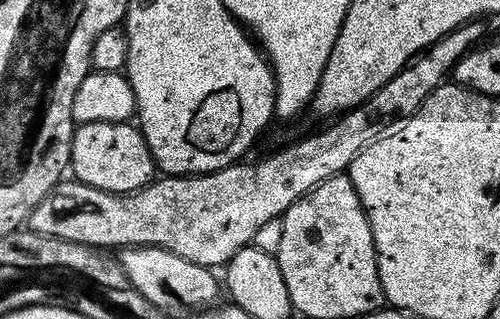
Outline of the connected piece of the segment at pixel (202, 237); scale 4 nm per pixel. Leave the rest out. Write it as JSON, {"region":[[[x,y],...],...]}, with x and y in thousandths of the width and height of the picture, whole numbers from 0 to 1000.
{"region":[[[946,66],[942,72],[926,72],[922,85],[912,85],[900,103],[892,103],[876,129],[862,135],[846,166],[832,176],[824,194],[814,197],[808,213],[794,229],[788,241],[780,241],[780,254],[772,254],[772,266],[764,266],[750,285],[750,292],[732,313],[730,323],[718,323],[712,335],[704,335],[698,348],[686,351],[678,367],[666,370],[664,386],[658,398],[648,398],[642,411],[632,411],[626,423],[616,423],[610,436],[600,436],[594,448],[584,448],[578,461],[568,461],[562,473],[552,473],[546,486],[536,486],[530,498],[520,498],[514,511],[488,511],[496,505],[474,505],[462,511],[456,524],[446,524],[440,536],[416,536],[408,549],[328,549],[326,555],[306,558],[302,574],[294,574],[292,583],[280,586],[274,599],[260,599],[254,611],[234,611],[230,599],[206,599],[194,586],[182,586],[170,574],[158,567],[122,567],[106,589],[96,611],[84,618],[78,639],[64,652],[60,677],[60,712],[62,721],[84,730],[86,737],[98,737],[100,743],[116,743],[118,749],[130,749],[132,755],[156,755],[158,762],[170,762],[182,774],[206,774],[210,781],[246,781],[252,774],[328,774],[336,787],[356,793],[356,806],[372,806],[372,818],[388,818],[396,831],[418,843],[434,843],[432,837],[446,840],[462,818],[478,784],[492,771],[498,771],[504,759],[504,746],[524,708],[534,699],[558,690],[572,655],[580,655],[580,643],[588,643],[588,630],[596,630],[602,618],[614,605],[614,599],[626,599],[644,567],[652,567],[660,555],[670,549],[690,545],[696,533],[696,520],[708,505],[708,492],[716,492],[716,480],[724,480],[724,467],[732,467],[732,455],[740,455],[748,442],[756,442],[764,426],[774,423],[780,411],[790,411],[792,401],[806,392],[810,379],[822,373],[832,357],[834,342],[860,304],[860,292],[868,292],[872,276],[882,270],[902,238],[904,223],[912,210],[912,197],[922,185],[924,176],[934,172],[938,160],[946,157],[962,132],[960,122],[968,110],[966,69]]]}

